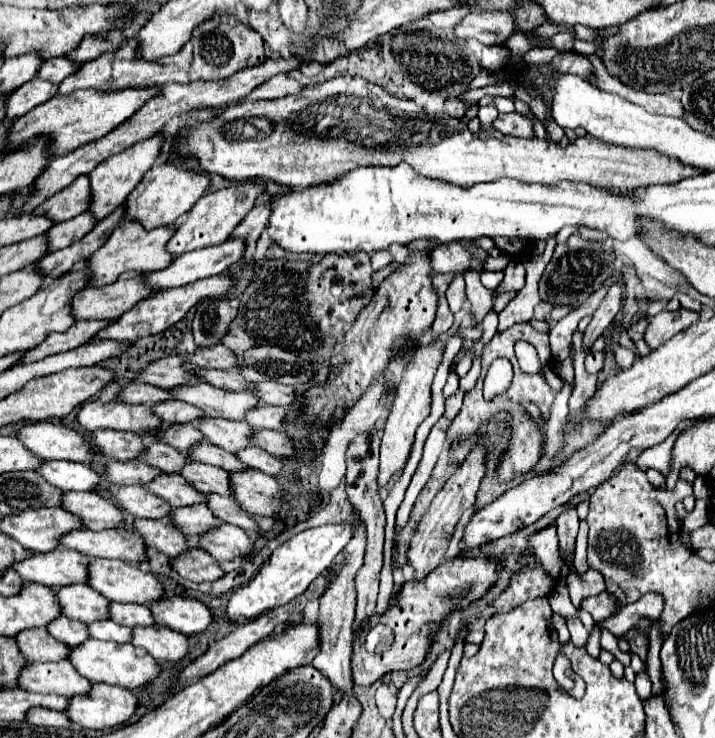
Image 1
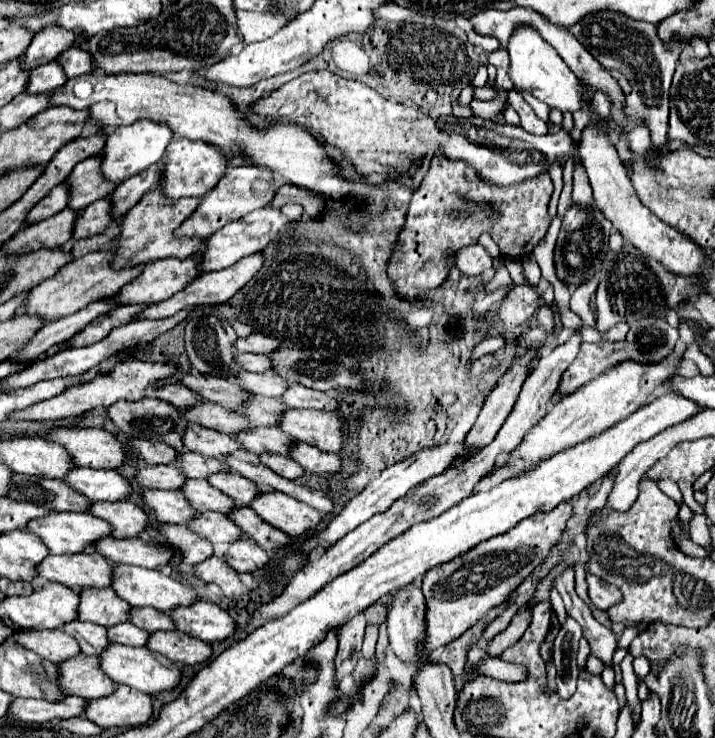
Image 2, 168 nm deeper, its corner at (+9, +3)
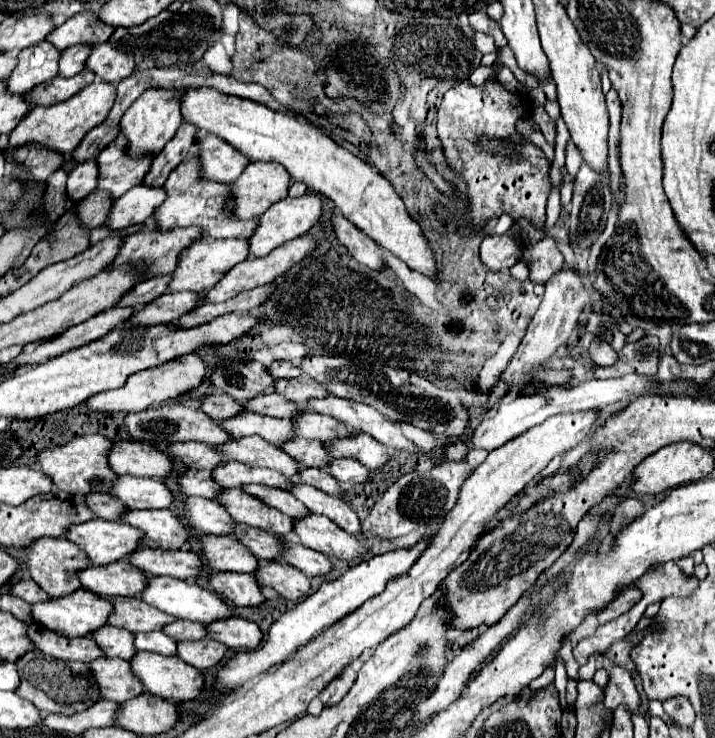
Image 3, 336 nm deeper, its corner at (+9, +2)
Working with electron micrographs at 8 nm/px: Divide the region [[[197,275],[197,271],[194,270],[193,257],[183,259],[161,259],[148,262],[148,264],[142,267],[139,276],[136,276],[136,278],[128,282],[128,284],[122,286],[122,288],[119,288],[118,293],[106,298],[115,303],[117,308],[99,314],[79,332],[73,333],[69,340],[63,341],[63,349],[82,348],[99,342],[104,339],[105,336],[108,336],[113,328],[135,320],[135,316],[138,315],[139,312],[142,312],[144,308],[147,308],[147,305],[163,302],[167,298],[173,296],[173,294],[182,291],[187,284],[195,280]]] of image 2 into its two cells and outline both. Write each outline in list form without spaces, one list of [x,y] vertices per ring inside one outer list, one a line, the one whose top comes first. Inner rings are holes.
[[[193,257],[155,260],[145,264],[139,276],[106,299],[117,306],[156,304],[182,291],[197,275]]]
[[[129,304],[117,306],[113,310],[101,313],[79,332],[73,333],[69,340],[63,341],[62,347],[63,349],[76,349],[99,342],[105,336],[108,336],[113,328],[135,320],[135,316],[142,312],[144,308],[147,308],[146,304]]]

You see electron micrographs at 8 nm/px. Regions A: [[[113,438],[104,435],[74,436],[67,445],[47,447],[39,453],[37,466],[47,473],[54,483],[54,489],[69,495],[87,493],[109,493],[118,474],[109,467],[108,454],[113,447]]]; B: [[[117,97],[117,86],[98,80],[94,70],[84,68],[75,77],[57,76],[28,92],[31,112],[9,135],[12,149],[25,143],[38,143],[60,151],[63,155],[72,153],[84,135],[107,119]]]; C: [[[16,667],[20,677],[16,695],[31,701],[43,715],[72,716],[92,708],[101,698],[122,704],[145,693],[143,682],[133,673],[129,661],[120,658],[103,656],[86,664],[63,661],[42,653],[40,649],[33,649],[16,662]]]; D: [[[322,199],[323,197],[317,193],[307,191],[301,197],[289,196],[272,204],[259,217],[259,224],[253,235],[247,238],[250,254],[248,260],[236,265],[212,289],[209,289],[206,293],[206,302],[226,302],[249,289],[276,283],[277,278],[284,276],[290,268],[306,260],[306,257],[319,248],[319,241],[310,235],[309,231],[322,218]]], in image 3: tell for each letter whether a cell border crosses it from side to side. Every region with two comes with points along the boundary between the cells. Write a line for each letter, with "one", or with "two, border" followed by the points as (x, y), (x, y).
A: one
B: two, border (98, 80), (90, 82), (63, 101), (47, 106), (35, 104), (32, 107)
C: two, border (89, 664), (95, 681), (102, 697)
D: two, border (308, 234), (304, 233), (287, 240), (263, 256), (250, 257)

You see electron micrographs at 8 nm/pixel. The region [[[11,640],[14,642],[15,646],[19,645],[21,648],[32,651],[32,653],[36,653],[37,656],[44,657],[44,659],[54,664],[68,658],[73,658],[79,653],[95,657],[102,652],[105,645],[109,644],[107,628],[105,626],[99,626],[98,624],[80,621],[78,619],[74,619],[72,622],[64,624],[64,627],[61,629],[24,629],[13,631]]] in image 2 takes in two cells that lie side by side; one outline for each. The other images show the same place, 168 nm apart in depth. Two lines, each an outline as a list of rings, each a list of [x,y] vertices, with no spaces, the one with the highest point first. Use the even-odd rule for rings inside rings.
[[[74,619],[72,622],[64,624],[64,627],[61,629],[62,632],[76,640],[80,653],[86,656],[95,657],[102,652],[105,645],[109,644],[105,626]]]
[[[62,629],[17,630],[13,631],[11,640],[15,646],[19,645],[54,664],[80,653],[76,640],[62,632]]]

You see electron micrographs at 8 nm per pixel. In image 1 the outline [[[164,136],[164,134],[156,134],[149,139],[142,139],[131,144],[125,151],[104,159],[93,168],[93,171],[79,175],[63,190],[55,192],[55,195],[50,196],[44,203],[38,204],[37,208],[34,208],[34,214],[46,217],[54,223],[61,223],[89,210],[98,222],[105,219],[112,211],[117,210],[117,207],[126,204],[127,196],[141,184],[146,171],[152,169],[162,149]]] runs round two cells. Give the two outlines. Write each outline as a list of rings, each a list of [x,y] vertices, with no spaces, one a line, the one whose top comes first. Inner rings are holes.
[[[156,134],[149,139],[142,139],[131,144],[125,151],[120,151],[104,159],[93,171],[88,173],[90,179],[90,206],[89,212],[94,215],[94,219],[101,221],[117,207],[126,204],[127,196],[141,184],[145,178],[146,171],[152,169],[155,159],[160,154],[165,140],[164,134]]]
[[[88,174],[79,175],[70,185],[55,195],[46,199],[44,203],[34,208],[34,214],[46,217],[54,223],[61,223],[73,219],[88,211],[90,206],[90,179]]]

